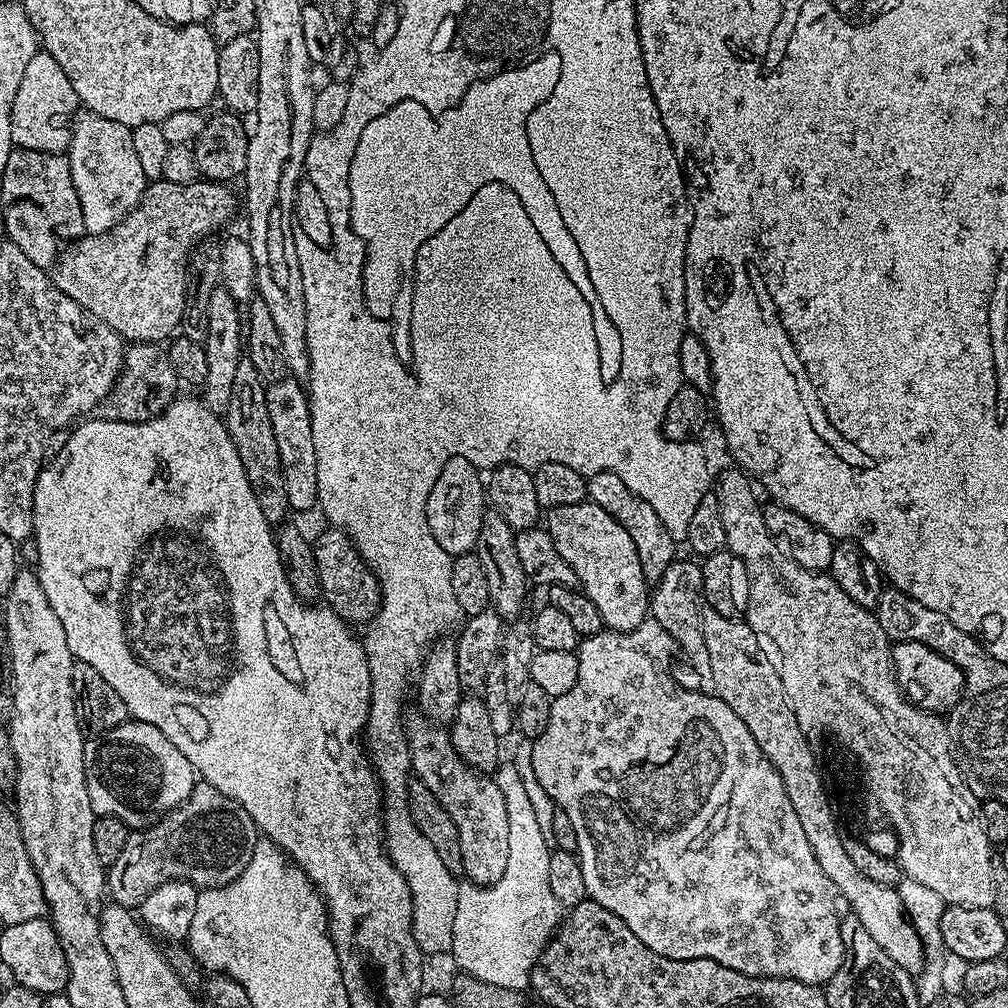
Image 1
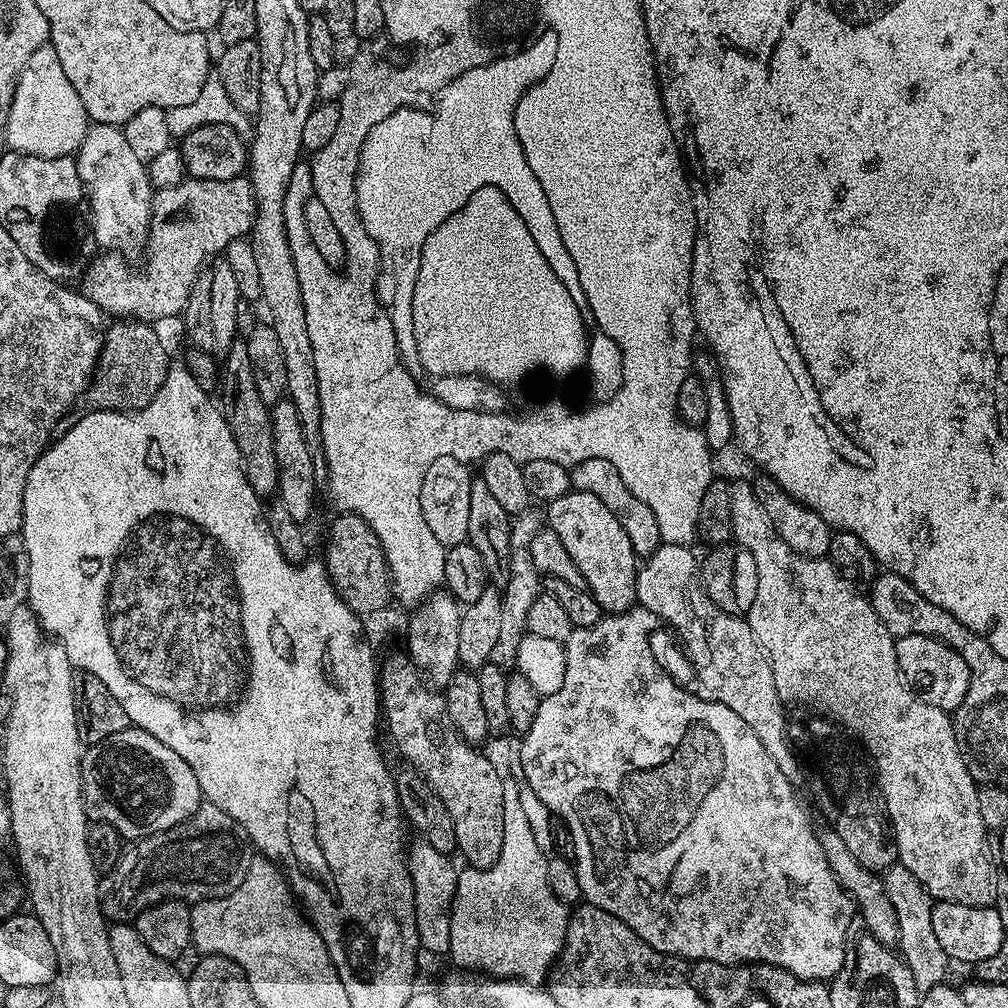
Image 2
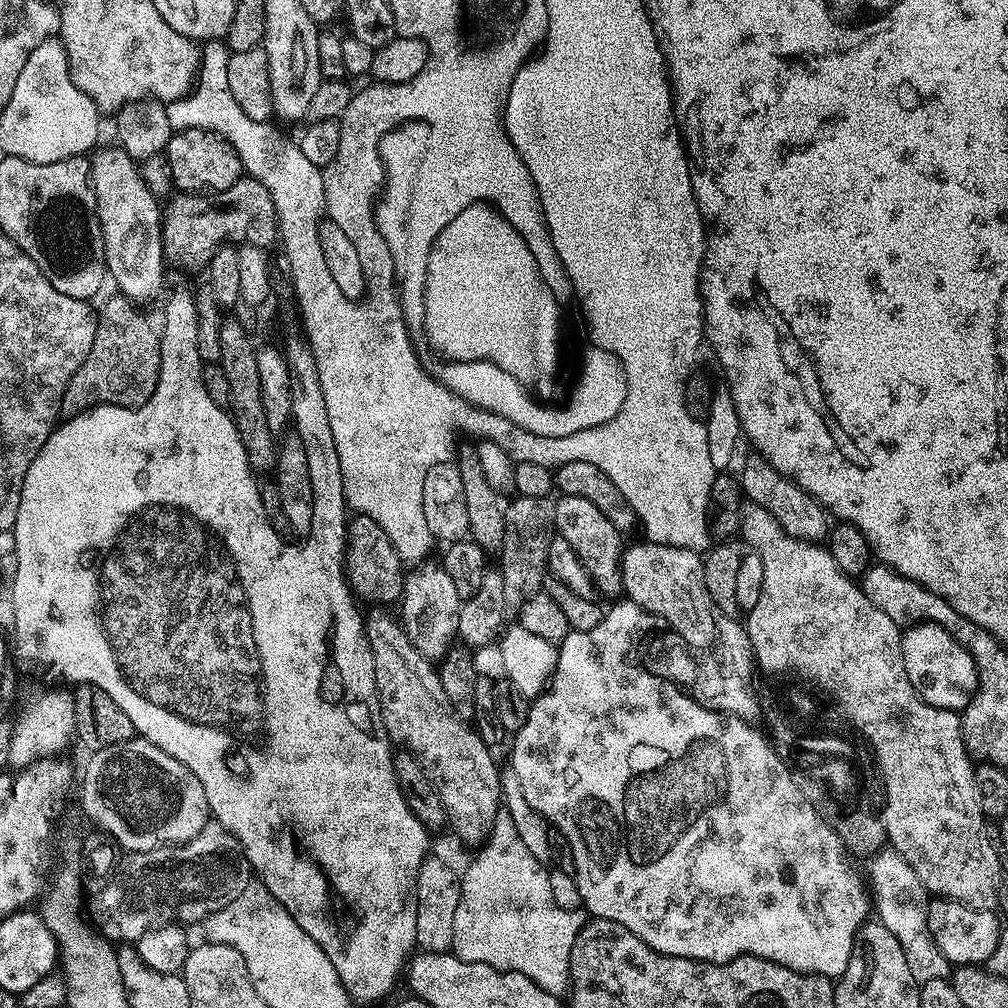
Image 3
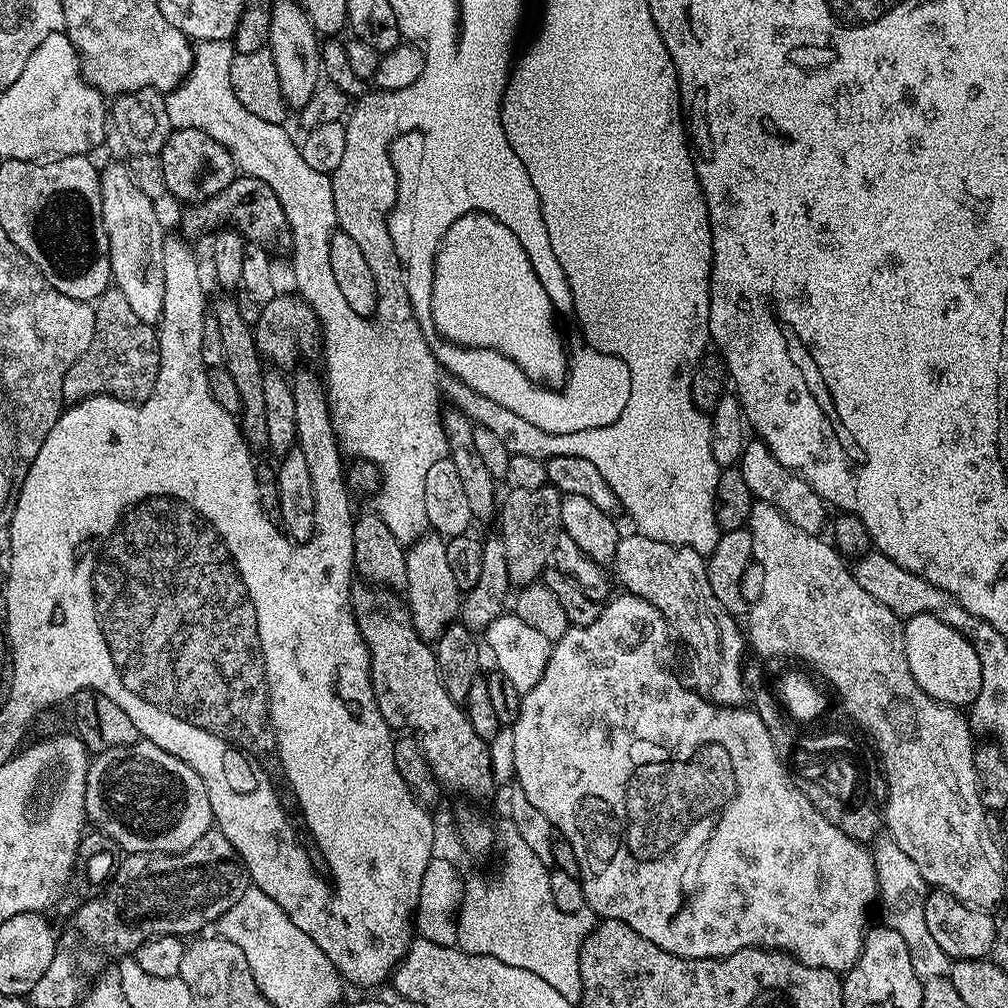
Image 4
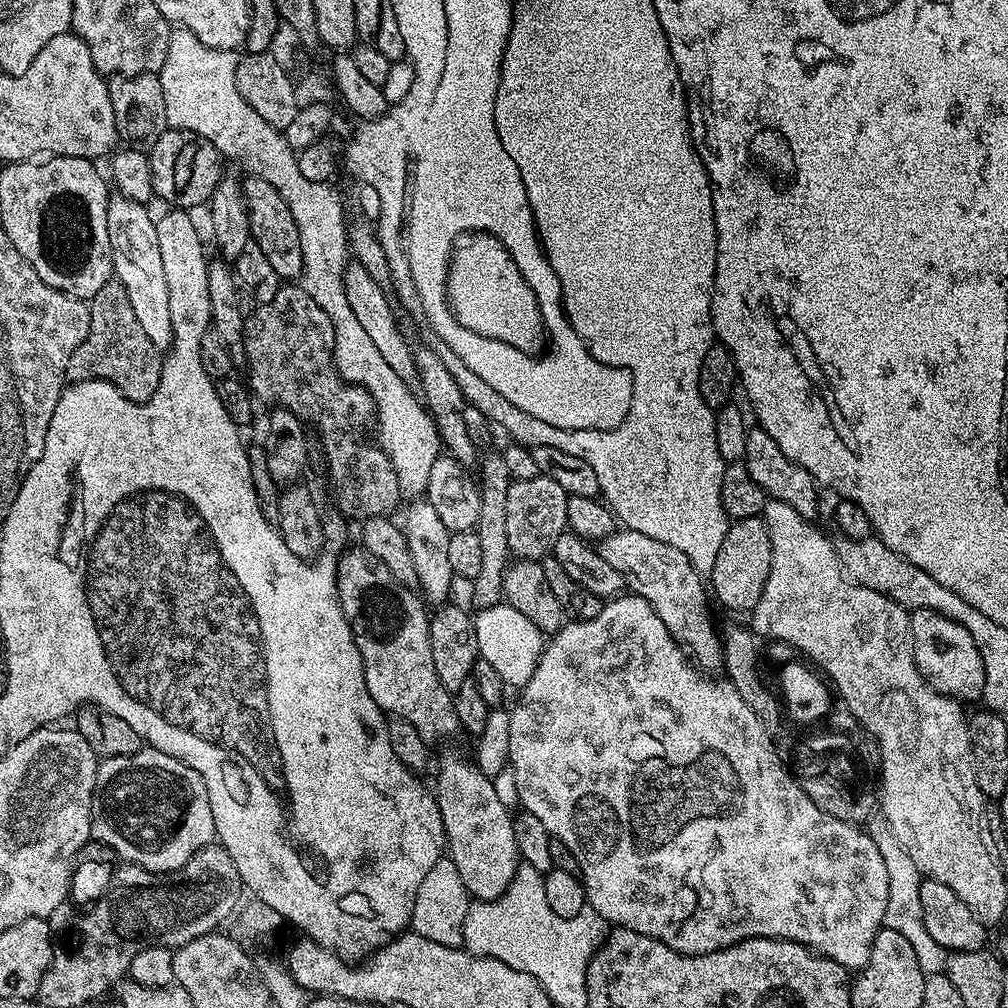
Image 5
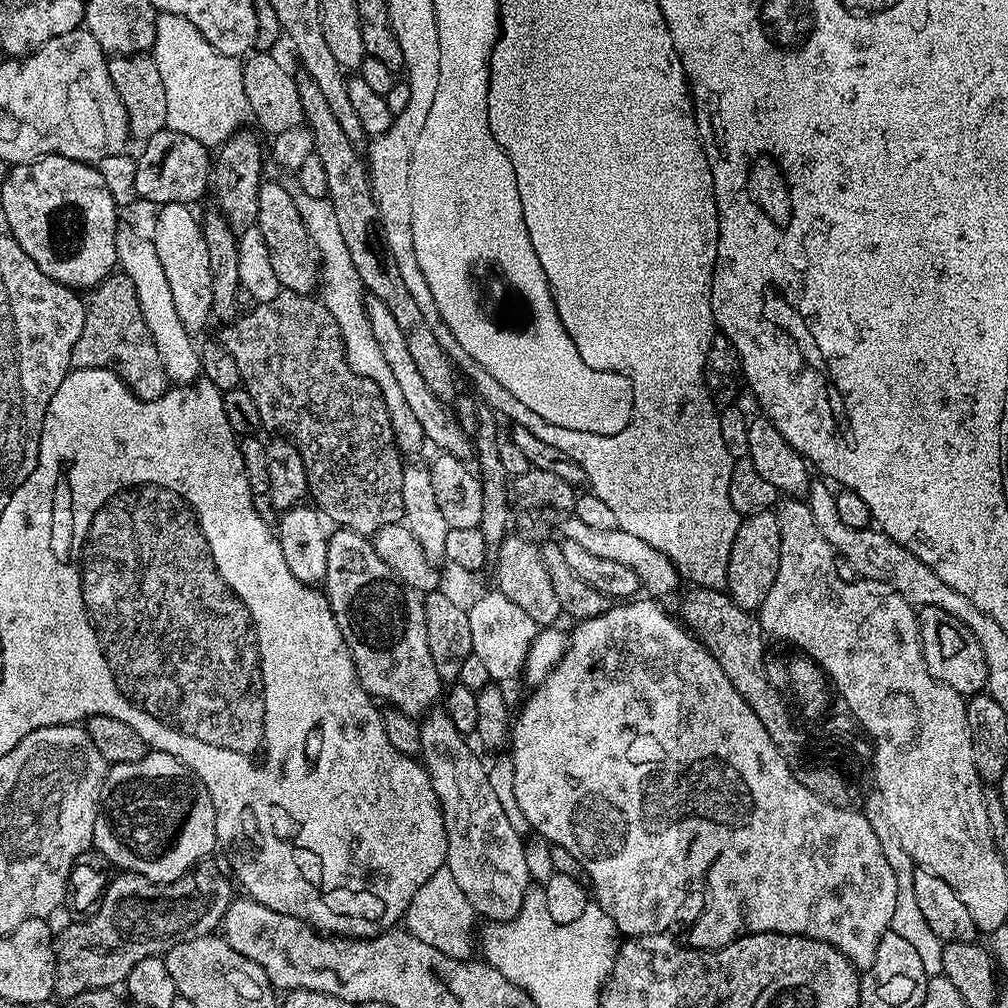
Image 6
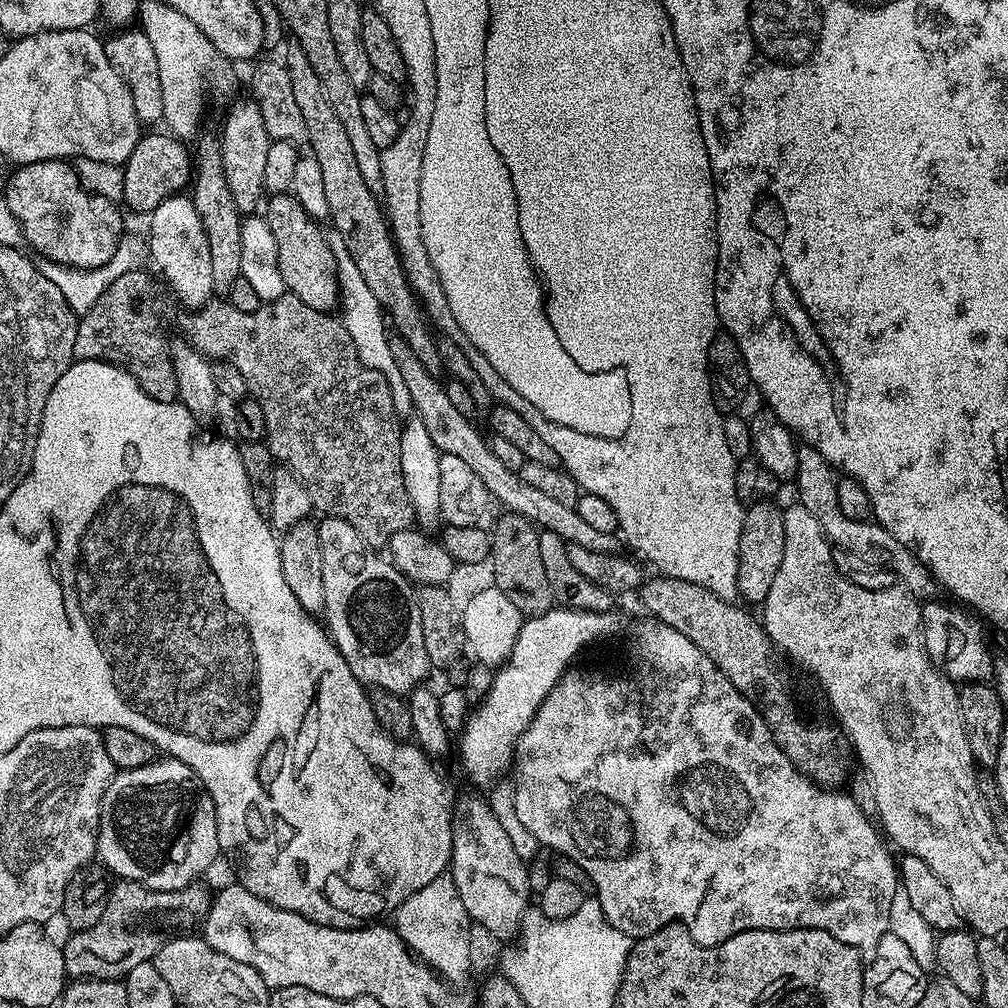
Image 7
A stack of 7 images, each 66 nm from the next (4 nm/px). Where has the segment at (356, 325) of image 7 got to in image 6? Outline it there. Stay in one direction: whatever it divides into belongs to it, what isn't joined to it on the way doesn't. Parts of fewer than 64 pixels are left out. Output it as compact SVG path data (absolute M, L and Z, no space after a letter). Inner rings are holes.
M297 191L295 197L298 214L302 214L302 222L306 226L308 237L312 239L313 249L317 257L322 258L322 280L323 288L325 287L322 299L326 310L330 310L330 314L334 314L334 322L338 322L338 326L342 330L346 358L355 372L378 382L378 390L382 390L382 394L386 398L386 406L390 410L396 445L400 448L401 453L416 452L420 447L425 447L424 431L422 426L418 426L418 418L414 418L414 414L410 414L410 408L404 406L406 402L402 402L402 394L398 394L402 390L398 390L398 386L394 386L394 374L390 371L390 366L386 366L386 358L382 358L382 350L378 350L378 342L374 342L374 336L366 336L366 332L360 332L362 328L356 324L352 324L352 328L348 328L346 320L354 320L354 318L344 314L346 312L344 306L354 300L354 283L352 282L359 278L358 275L353 275L352 271L348 270L349 261L346 258L336 260L335 254L328 252L328 232L330 236L330 222L334 221L334 206L326 198L314 198L302 191Z

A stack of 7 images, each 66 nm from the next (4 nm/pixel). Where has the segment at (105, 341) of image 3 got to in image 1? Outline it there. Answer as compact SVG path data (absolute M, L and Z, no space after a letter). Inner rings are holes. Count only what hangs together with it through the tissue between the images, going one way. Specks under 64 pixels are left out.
M132 342L124 349L124 365L120 368L120 376L116 385L98 402L94 409L97 417L114 422L142 422L153 420L161 412L167 410L169 404L177 399L178 381L174 374L174 366L170 366L167 351L156 342Z

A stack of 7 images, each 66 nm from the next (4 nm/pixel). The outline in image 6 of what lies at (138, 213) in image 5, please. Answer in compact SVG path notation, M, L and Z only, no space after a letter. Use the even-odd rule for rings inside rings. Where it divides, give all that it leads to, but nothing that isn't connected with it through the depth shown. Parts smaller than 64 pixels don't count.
M120 226L116 229L116 262L119 271L125 272L130 282L134 282L142 318L146 322L146 330L150 330L154 346L158 346L158 358L164 373L175 385L191 385L201 375L198 344L192 341L195 340L193 333L182 326L182 318L178 318L174 294L170 294L170 282L166 282L162 262L158 262L158 250L145 233L143 236L136 228Z

